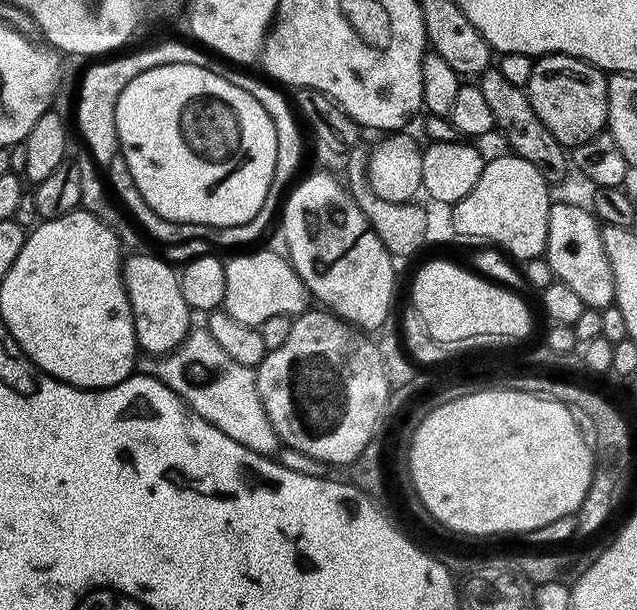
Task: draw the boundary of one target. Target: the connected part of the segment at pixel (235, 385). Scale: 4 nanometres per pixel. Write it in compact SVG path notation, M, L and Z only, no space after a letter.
M192 328L172 353L157 357L155 362L155 377L169 386L195 414L226 432L230 440L238 440L238 444L265 456L277 449L276 433L258 396L255 369L230 360L207 328Z

